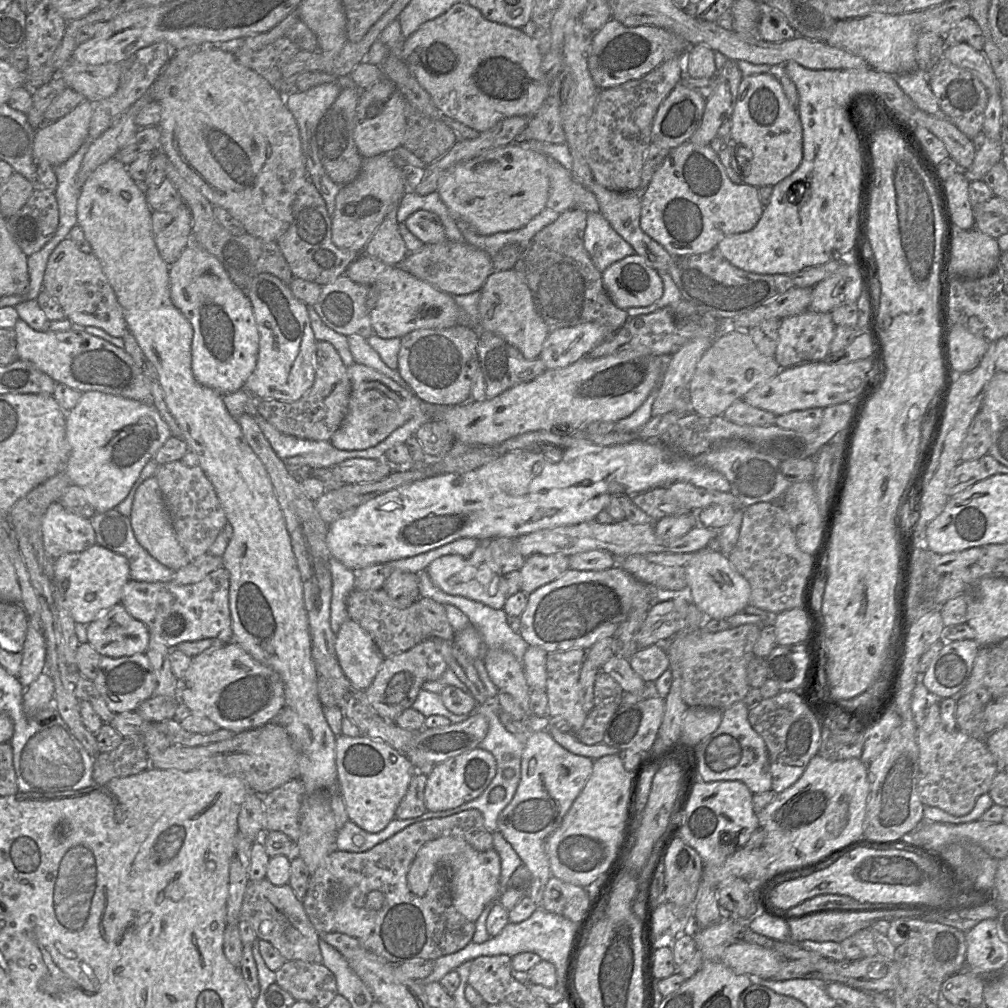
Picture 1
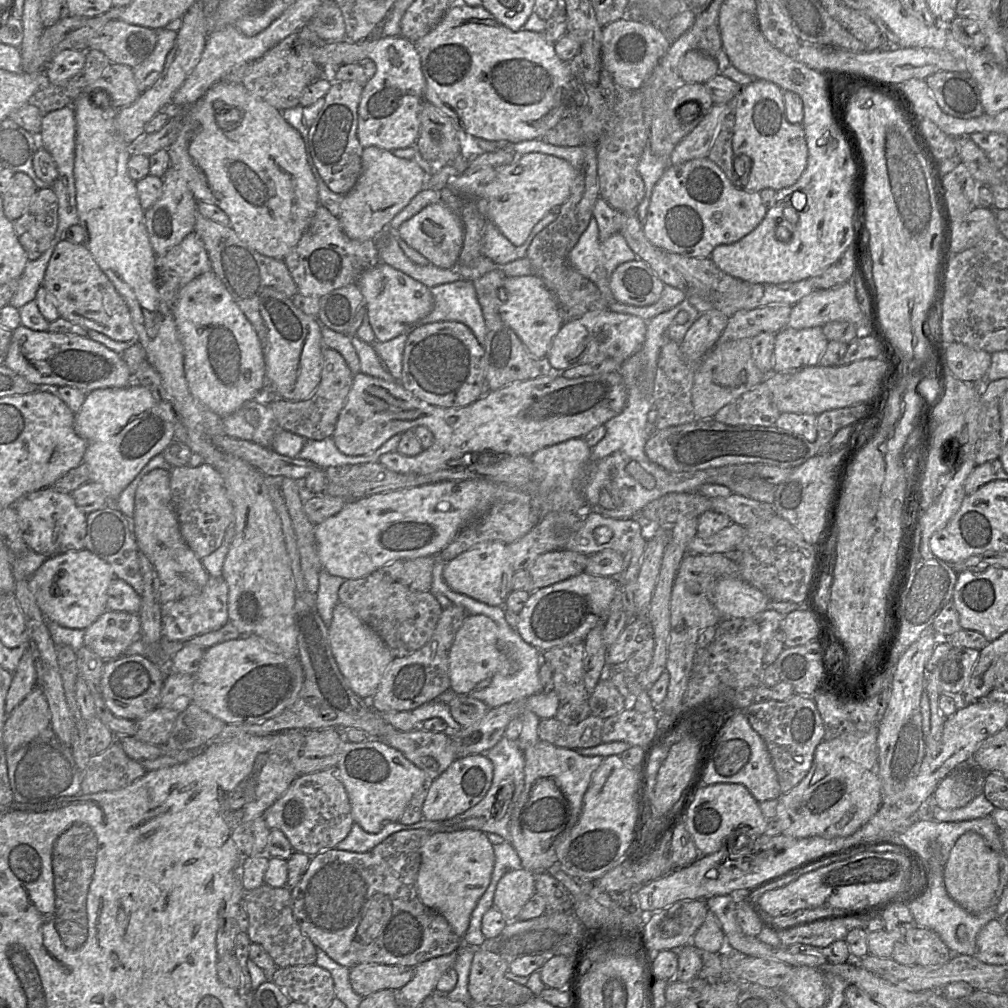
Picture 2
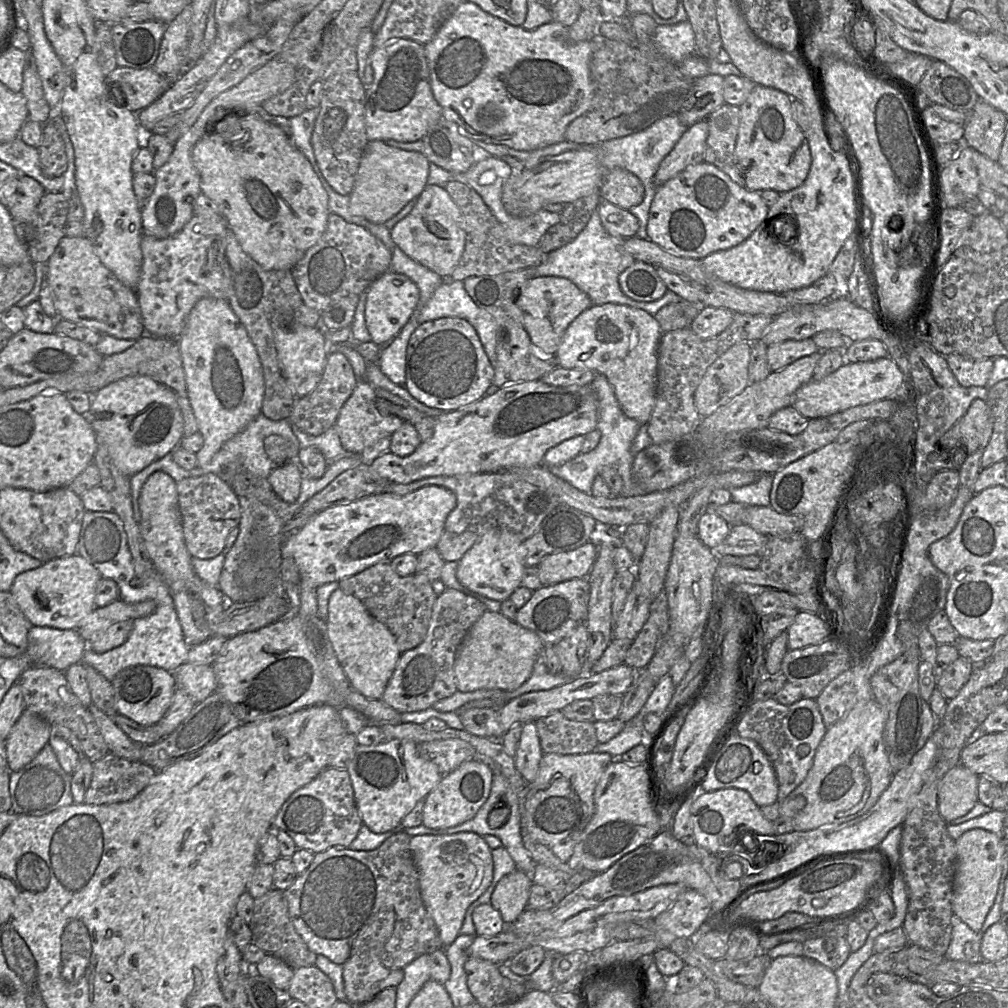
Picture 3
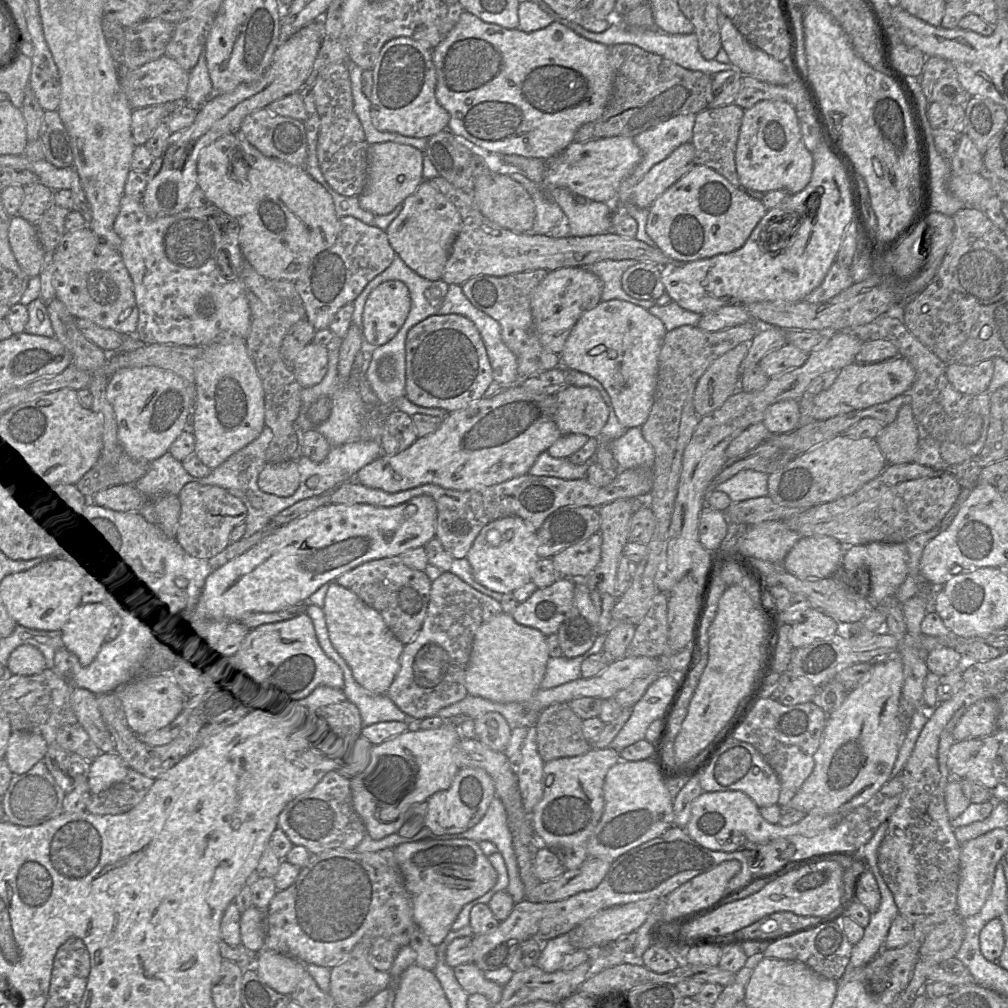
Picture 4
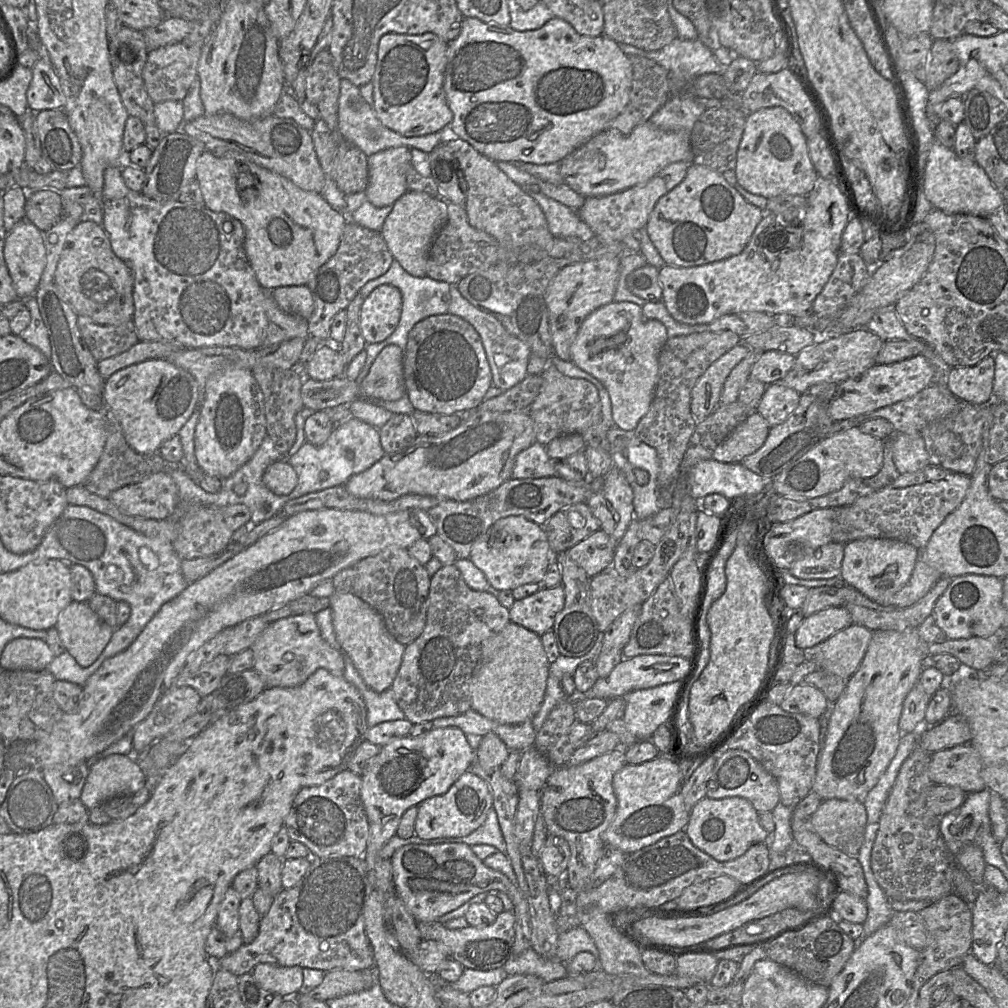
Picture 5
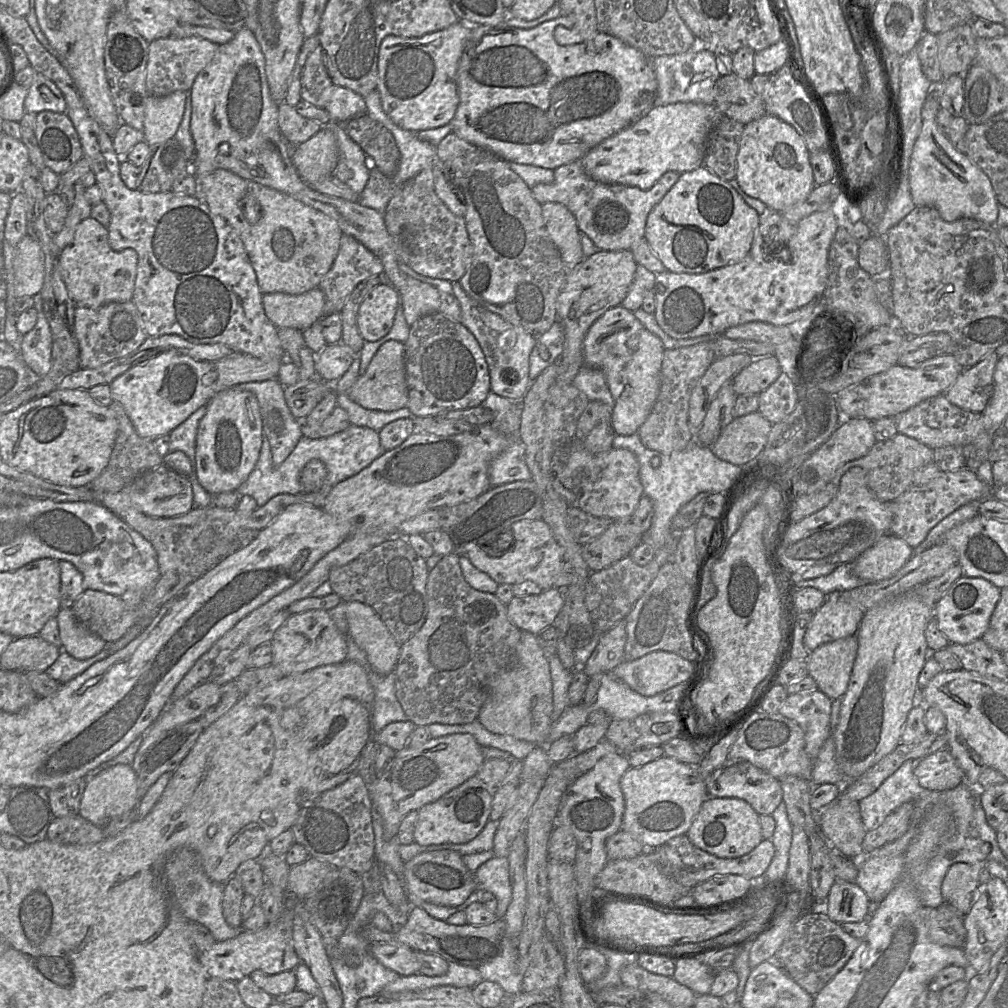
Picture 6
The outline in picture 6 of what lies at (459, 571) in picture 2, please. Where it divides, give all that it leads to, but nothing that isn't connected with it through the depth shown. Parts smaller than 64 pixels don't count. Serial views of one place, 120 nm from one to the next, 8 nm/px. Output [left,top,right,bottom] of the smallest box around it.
[465,519,563,591]

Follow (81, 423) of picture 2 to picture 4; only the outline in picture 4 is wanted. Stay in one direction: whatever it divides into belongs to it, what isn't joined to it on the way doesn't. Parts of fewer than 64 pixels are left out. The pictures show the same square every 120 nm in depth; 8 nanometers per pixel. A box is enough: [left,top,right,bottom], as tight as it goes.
[106,366,192,462]

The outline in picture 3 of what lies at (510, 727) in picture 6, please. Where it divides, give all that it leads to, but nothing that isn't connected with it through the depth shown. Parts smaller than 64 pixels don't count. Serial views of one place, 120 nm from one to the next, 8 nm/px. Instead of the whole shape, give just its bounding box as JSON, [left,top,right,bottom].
[454,611,545,692]

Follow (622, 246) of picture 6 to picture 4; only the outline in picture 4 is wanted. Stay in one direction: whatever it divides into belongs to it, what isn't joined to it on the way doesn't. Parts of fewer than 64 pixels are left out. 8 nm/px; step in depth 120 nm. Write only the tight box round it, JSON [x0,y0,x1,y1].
[631,142,694,209]

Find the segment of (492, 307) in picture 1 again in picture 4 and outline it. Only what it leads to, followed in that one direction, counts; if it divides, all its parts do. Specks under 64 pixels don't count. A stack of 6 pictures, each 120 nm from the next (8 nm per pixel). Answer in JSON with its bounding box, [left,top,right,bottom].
[531,267,602,355]

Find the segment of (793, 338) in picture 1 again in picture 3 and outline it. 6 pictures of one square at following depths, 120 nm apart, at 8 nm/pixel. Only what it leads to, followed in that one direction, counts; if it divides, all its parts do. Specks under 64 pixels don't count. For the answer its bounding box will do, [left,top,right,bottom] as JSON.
[767,338,818,372]

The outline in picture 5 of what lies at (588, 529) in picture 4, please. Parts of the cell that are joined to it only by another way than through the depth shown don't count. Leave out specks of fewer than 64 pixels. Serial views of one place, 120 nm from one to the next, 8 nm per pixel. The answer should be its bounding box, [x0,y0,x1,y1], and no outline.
[543,503,601,557]

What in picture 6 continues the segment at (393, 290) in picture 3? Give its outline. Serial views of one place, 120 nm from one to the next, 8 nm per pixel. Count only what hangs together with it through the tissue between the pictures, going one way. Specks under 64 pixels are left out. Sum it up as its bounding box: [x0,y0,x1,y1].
[357,283,399,342]

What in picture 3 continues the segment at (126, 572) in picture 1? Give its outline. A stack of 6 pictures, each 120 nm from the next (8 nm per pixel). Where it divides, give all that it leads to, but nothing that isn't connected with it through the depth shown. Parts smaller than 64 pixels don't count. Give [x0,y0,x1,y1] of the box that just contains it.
[9,554,101,630]

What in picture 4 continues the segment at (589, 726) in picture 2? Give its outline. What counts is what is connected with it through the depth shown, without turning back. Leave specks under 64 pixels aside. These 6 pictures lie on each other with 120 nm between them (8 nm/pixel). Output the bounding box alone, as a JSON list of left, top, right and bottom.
[537,703,591,763]

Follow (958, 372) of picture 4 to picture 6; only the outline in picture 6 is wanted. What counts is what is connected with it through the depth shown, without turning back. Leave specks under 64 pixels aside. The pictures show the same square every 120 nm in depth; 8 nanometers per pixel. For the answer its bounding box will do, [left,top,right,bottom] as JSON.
[945,351,998,413]

